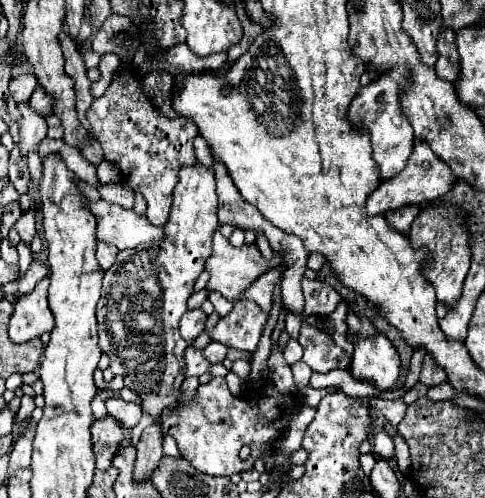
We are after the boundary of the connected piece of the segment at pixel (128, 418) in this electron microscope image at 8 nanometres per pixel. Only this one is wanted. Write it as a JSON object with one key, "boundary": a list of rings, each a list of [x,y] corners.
{"boundary":[[[111,396],[107,402],[105,402],[109,414],[125,428],[125,430],[131,430],[133,426],[137,426],[139,418],[141,418],[141,410],[139,410],[139,404],[135,402],[125,402],[121,400],[119,396]]]}

